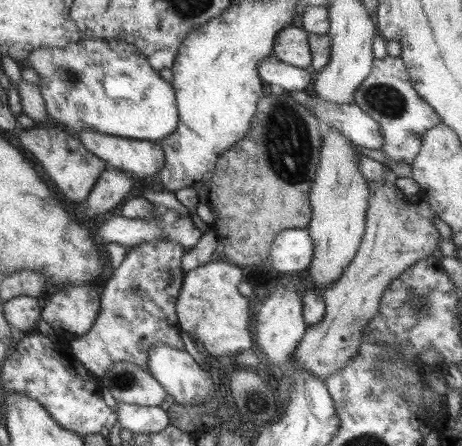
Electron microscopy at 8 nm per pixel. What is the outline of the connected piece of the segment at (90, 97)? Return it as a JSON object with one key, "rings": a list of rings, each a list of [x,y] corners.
{"rings":[[[82,38],[62,48],[36,49],[28,53],[23,66],[34,68],[40,75],[42,83],[39,90],[49,117],[73,134],[80,130],[94,130],[110,136],[157,142],[172,134],[178,126],[179,114],[174,87],[150,66],[148,59],[136,47],[124,41]]]}

